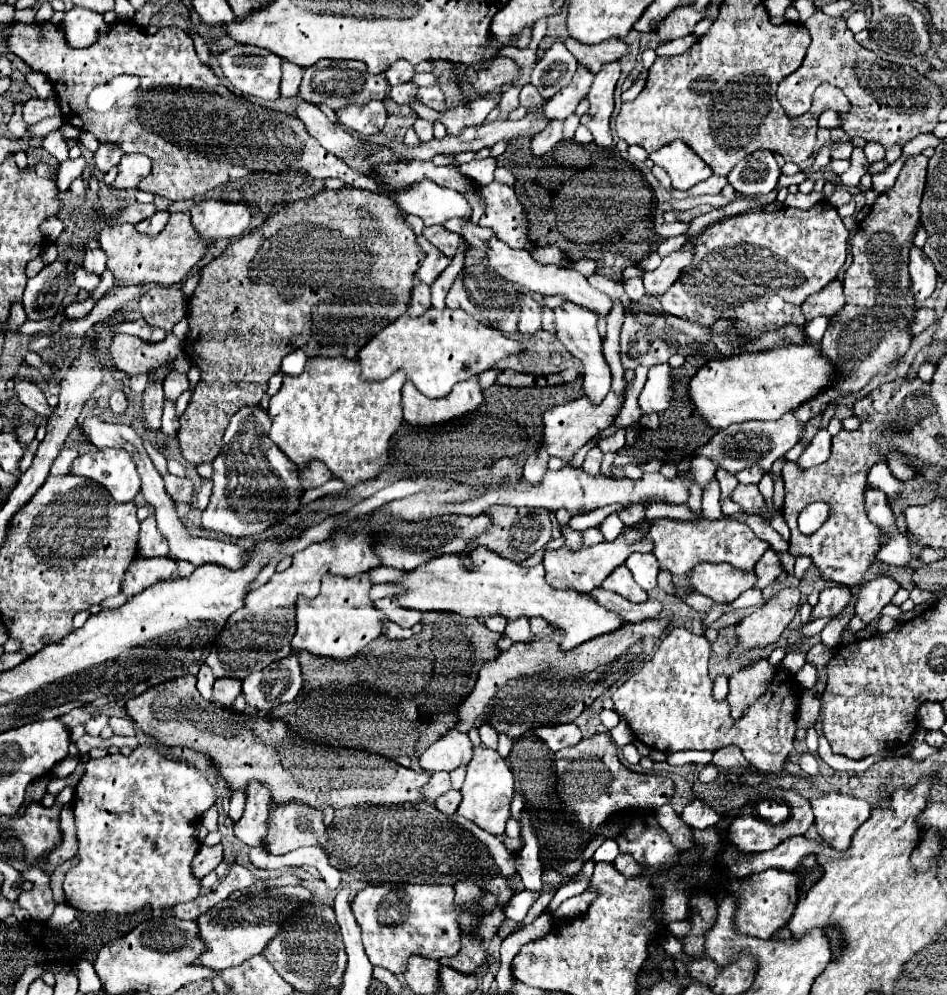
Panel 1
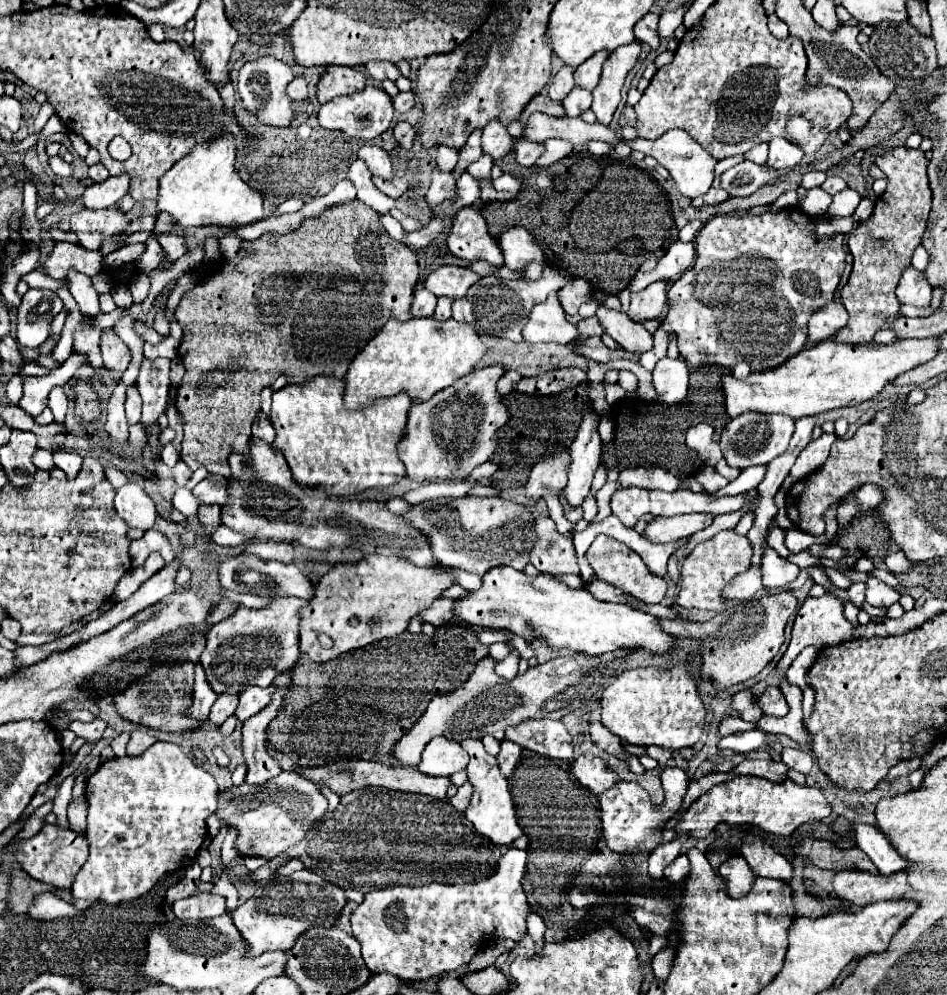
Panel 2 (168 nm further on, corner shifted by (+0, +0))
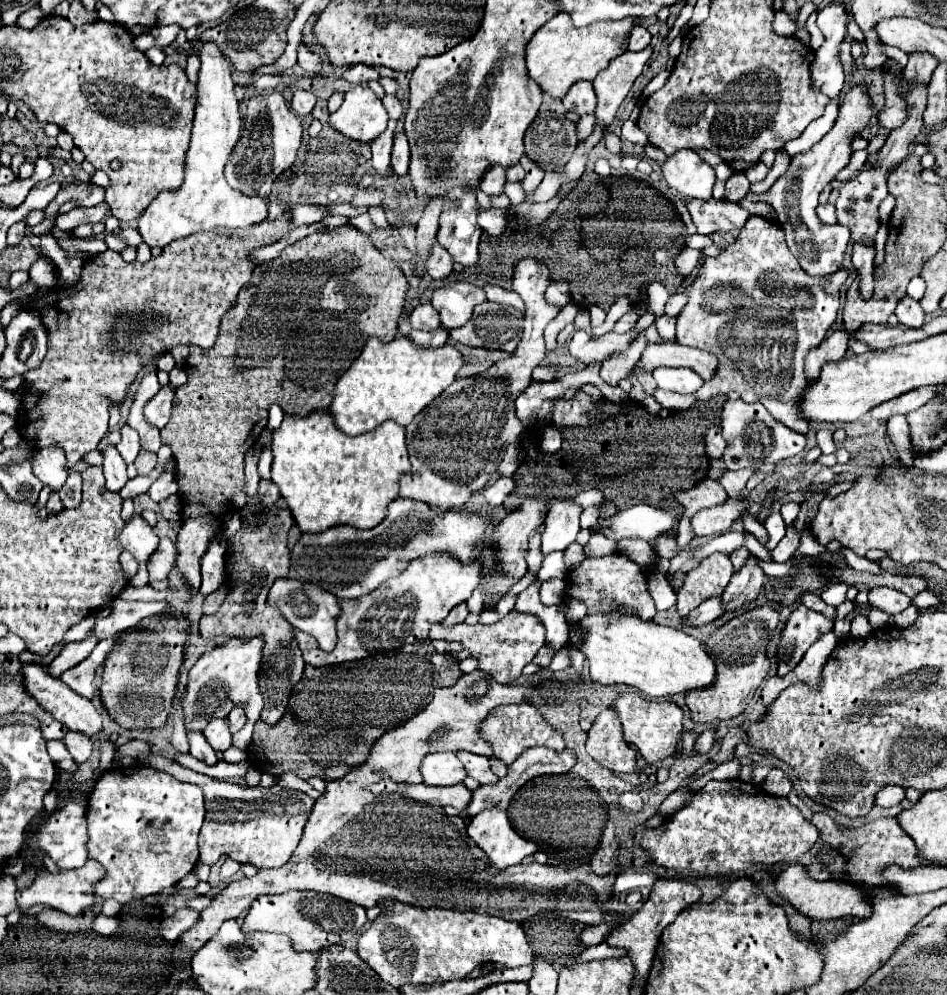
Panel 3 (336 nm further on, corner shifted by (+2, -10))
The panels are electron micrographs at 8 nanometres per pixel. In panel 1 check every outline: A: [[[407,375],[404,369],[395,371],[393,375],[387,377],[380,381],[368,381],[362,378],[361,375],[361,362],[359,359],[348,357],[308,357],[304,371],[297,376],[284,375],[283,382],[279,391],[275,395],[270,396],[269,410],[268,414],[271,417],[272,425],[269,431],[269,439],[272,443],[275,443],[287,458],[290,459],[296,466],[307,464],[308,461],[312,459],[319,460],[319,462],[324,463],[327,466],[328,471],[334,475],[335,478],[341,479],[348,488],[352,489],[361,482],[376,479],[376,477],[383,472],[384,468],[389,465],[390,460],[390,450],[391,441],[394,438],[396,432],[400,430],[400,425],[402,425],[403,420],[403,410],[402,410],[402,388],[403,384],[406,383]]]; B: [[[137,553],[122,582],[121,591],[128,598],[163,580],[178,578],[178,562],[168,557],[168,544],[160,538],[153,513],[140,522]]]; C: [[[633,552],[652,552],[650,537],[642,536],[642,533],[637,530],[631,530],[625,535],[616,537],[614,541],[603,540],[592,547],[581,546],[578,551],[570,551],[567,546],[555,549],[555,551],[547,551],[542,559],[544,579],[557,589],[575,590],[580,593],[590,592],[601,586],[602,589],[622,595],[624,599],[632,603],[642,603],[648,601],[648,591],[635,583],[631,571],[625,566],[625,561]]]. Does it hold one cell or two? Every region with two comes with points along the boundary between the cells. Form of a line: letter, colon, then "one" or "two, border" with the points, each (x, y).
A: one
B: two, border (138, 556), (153, 556), (167, 556)
C: two, border (624, 564), (619, 564), (601, 582), (601, 585)

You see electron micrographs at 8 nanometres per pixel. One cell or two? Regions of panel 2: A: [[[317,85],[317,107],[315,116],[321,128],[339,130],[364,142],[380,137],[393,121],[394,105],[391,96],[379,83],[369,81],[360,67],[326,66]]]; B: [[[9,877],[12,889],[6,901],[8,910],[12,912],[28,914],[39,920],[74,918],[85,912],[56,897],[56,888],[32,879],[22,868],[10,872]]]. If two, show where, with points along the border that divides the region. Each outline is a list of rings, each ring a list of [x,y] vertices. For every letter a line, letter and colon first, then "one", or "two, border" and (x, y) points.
A: two, border (369, 81), (361, 90), (351, 94), (336, 96), (319, 105)
B: two, border (53, 894), (43, 893), (31, 905), (27, 911), (28, 913)

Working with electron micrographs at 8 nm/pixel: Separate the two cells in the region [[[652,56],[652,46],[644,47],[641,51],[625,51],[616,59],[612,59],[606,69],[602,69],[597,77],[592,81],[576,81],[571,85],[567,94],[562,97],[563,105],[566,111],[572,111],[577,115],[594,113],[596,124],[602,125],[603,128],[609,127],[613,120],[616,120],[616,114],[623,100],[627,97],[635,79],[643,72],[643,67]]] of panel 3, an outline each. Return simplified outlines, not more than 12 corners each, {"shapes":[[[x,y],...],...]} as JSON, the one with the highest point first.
{"shapes":[[[652,46],[625,51],[593,80],[596,124],[609,127]],[[576,81],[562,97],[566,111],[594,113],[592,81]]]}

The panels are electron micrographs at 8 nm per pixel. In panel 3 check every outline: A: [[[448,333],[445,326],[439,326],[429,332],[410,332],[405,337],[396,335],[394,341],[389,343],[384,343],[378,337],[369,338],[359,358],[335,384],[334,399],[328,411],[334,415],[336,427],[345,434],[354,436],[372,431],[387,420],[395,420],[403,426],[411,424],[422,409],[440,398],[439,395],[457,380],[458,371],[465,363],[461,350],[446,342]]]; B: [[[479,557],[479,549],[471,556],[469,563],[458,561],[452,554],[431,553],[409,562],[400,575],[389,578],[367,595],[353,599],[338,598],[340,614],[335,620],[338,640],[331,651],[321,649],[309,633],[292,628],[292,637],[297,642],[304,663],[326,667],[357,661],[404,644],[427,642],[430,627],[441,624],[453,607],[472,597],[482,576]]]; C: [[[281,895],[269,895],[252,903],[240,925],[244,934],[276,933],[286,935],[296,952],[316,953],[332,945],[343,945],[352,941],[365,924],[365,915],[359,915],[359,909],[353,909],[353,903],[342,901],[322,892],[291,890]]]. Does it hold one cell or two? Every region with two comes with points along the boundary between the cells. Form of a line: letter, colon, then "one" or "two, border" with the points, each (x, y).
A: two, border (408, 335), (414, 343), (419, 345), (435, 347), (445, 342)
B: one
C: one

